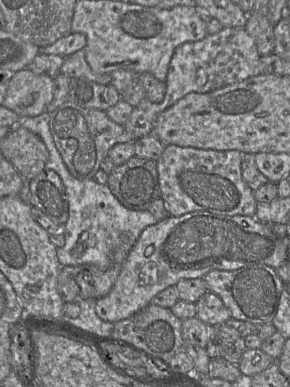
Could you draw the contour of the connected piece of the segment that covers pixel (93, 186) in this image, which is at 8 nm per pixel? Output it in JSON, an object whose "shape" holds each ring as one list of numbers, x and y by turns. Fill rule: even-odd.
{"shape":[[44,111,38,116,22,118,22,120,19,122,19,125,17,126,22,126,30,130,42,139,49,153,49,158,45,164,45,169,55,171,60,176,66,190,69,204,69,216,65,224,61,226,61,232,65,236,65,244,64,246,57,248,57,257,59,263,62,266,77,266,82,264,88,264,94,265,98,269,107,269,113,264,113,243,117,242,117,237,121,236,121,234,125,234,126,236,130,236,133,241,137,241,141,232,146,227,156,224,158,222,158,219,149,210,132,210,125,207,114,196,107,184,100,184,94,179,78,179,74,177,69,172,55,145,50,131,49,120,50,113],[77,242,81,244,86,243,86,247,81,253,78,253,76,251]]}

